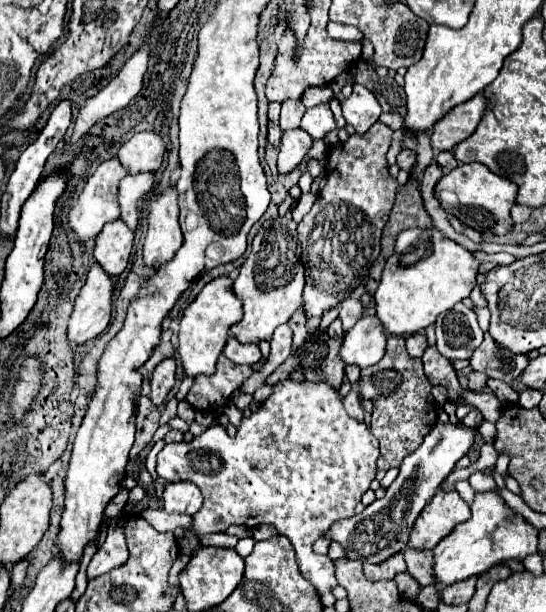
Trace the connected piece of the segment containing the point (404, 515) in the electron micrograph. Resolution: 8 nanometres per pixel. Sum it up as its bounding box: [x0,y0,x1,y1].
[324,423,472,565]

